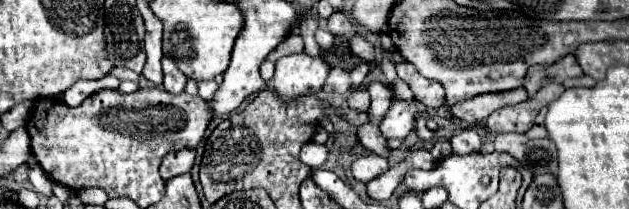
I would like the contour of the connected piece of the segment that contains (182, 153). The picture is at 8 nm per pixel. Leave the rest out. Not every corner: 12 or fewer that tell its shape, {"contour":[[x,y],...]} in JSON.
{"contour":[[183,148],[163,156],[161,178],[191,172],[195,150]]}

